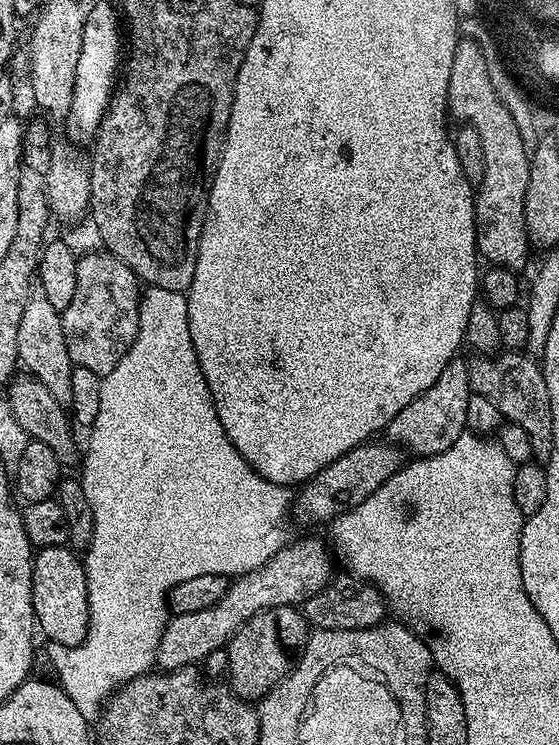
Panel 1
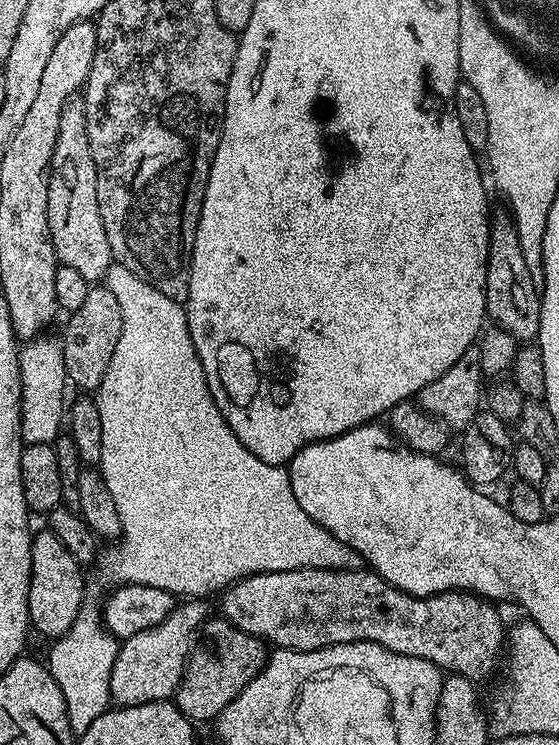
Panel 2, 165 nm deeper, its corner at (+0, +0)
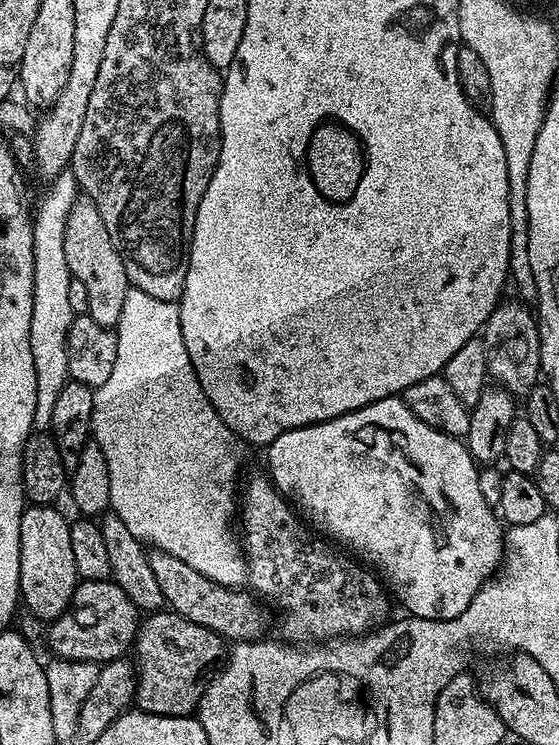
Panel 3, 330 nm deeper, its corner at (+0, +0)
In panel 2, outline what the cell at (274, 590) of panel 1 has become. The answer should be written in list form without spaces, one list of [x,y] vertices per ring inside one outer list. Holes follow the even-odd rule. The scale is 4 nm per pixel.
[[[205,599],[185,601],[181,601],[158,625],[142,630],[120,644],[110,676],[111,701],[115,705],[145,705],[146,702],[168,700],[175,695],[192,649],[190,632],[201,629],[210,616]]]

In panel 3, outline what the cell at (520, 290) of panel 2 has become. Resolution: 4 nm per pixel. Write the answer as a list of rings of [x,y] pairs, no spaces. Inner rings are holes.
[[[516,298],[507,300],[497,304],[482,329],[482,339],[488,351],[488,375],[513,397],[524,398],[542,376],[540,326],[533,309],[531,312],[527,303]]]

